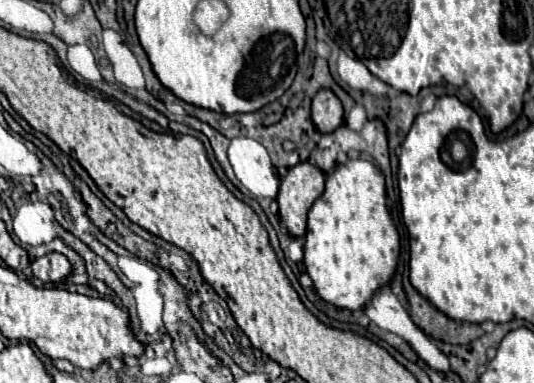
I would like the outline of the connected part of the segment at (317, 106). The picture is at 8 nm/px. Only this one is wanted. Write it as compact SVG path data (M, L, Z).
M321 89L313 97L311 119L313 119L315 127L319 129L319 133L323 133L323 135L327 135L327 133L331 133L343 125L343 105L335 97L333 91Z

